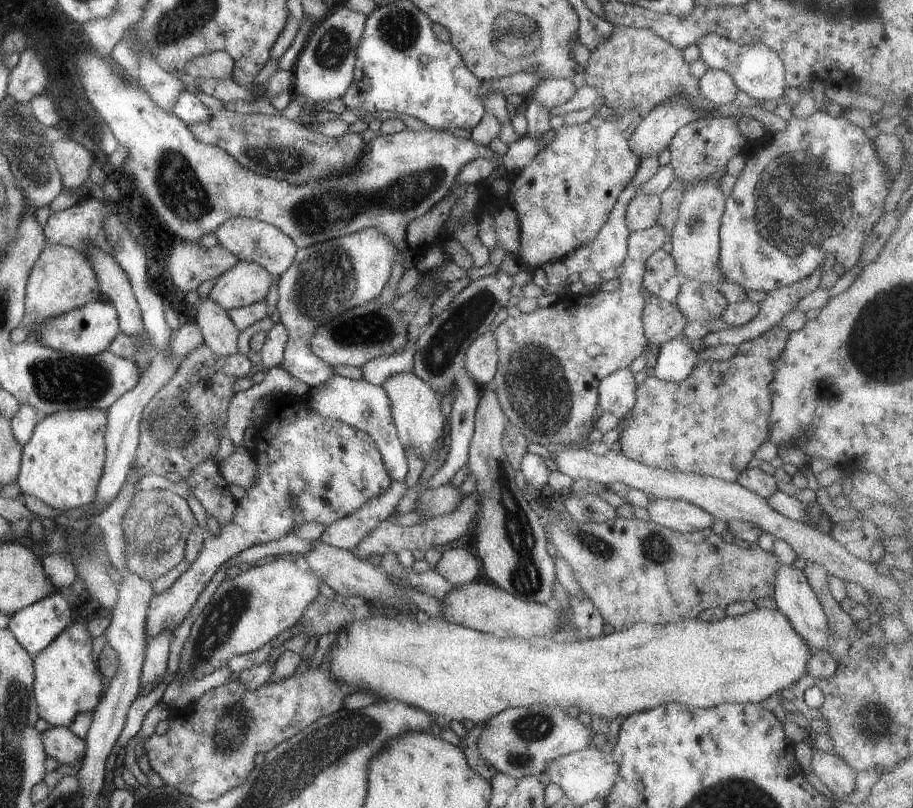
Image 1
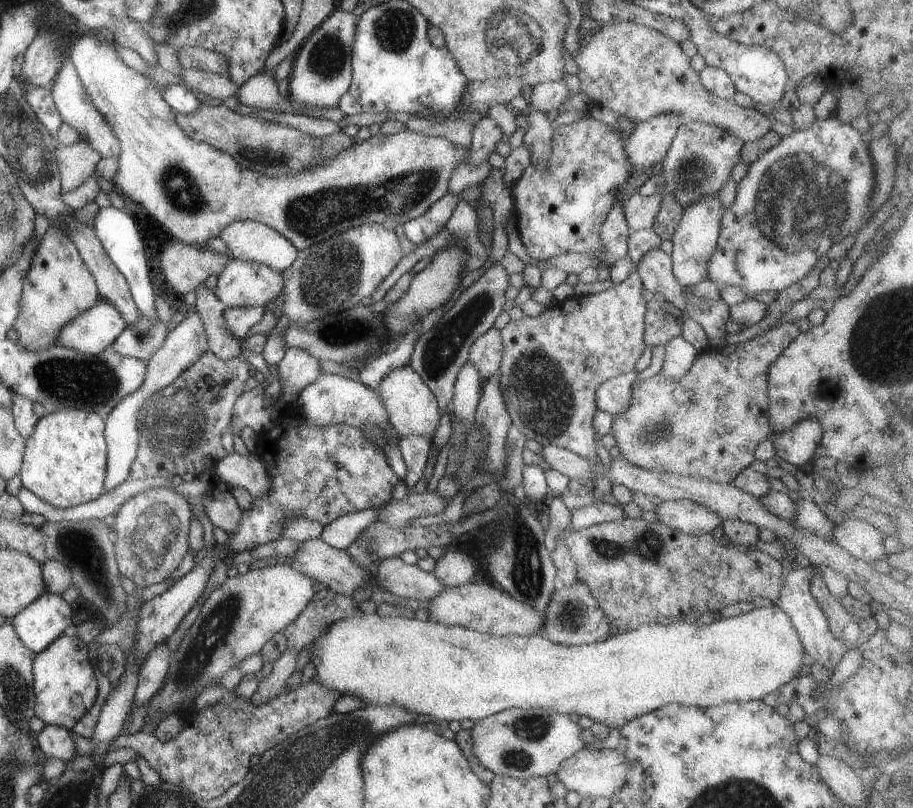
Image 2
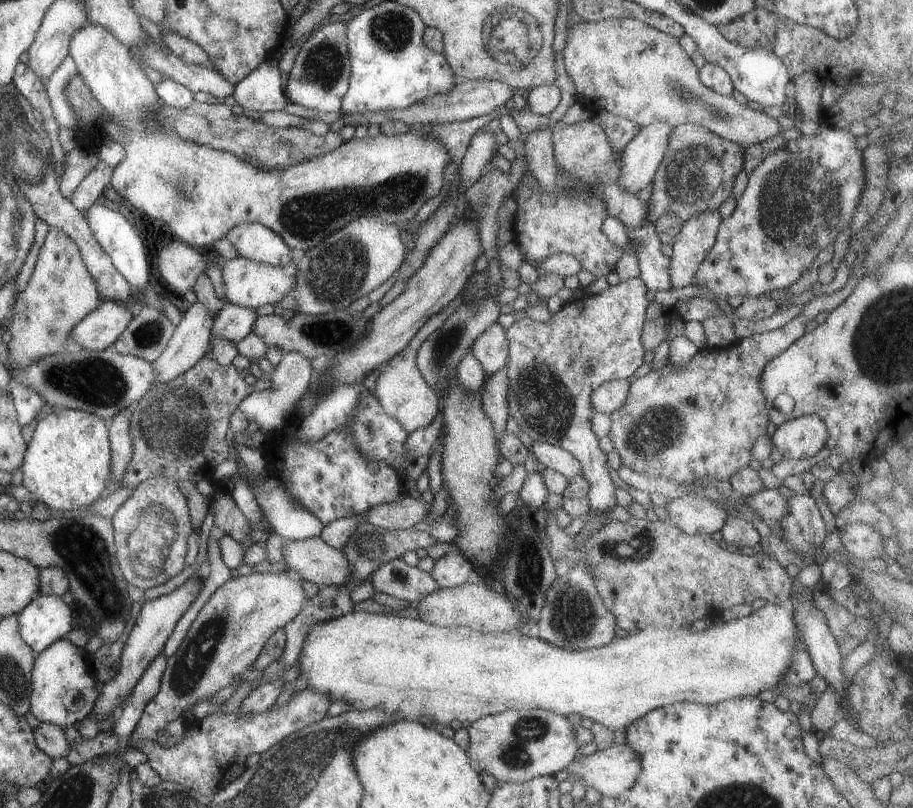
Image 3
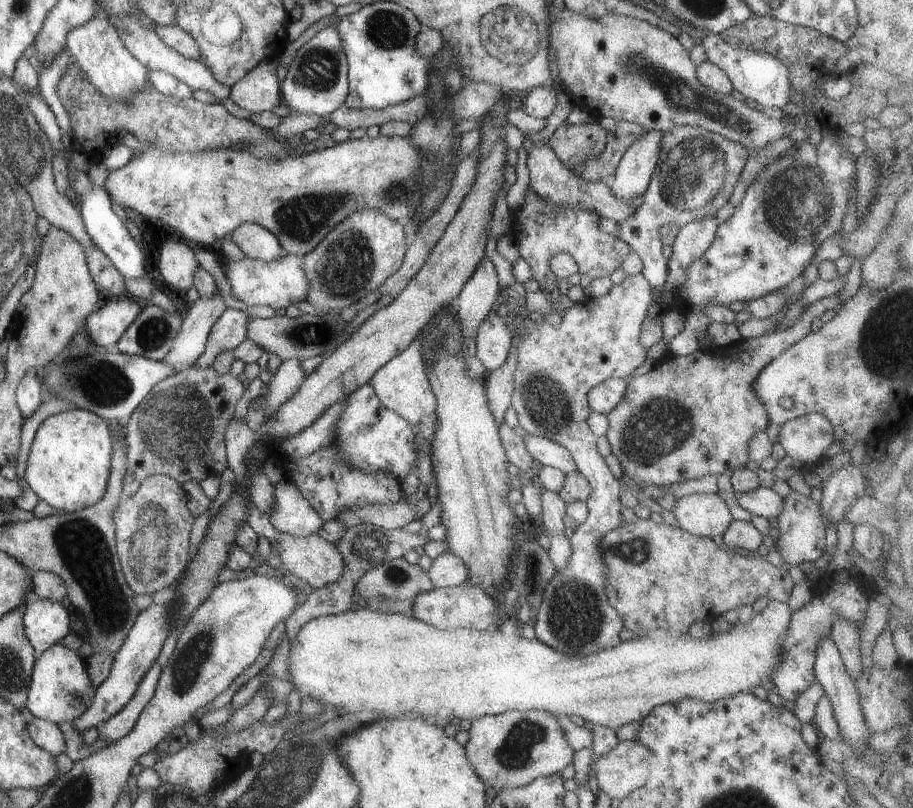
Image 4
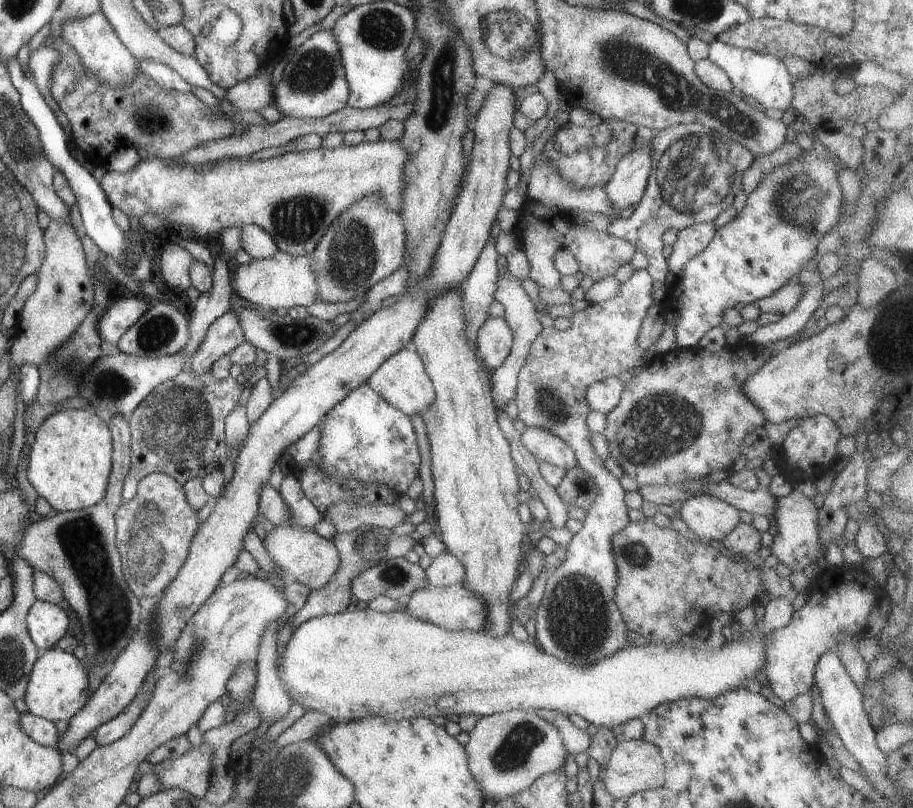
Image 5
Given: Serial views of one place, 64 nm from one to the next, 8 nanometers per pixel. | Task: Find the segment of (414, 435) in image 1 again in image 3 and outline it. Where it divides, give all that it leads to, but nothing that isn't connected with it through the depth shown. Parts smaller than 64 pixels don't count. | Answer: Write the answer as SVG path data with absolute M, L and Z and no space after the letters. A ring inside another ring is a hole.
M454 298L445 308L432 314L421 328L413 335L404 349L400 350L386 365L382 366L377 375L373 393L381 408L400 422L404 431L409 434L416 428L427 426L438 412L438 400L434 390L425 382L416 365L416 354L420 344L455 310L459 300Z

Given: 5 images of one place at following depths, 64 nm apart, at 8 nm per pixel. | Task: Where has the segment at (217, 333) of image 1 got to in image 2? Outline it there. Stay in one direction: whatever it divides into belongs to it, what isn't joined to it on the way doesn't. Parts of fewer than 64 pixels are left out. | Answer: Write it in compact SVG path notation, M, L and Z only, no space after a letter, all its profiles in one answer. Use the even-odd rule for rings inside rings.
M199 283L194 292L195 308L205 329L208 351L220 361L239 357L239 341L228 331L222 317L224 304L203 283Z

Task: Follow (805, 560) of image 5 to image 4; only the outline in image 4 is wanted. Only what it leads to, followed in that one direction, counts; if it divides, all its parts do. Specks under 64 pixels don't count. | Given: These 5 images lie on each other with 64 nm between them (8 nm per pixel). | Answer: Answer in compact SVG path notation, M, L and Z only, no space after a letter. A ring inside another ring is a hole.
M791 491L784 499L781 512L776 516L778 526L778 539L776 548L779 556L789 566L799 566L802 562L817 561L823 554L825 544L824 524L820 517L819 504L811 497L804 497L799 493Z

